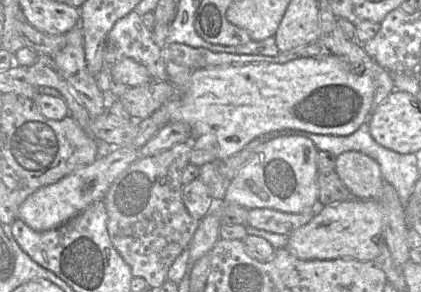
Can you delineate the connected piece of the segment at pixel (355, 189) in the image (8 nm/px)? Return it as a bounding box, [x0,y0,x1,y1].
[335,151,384,199]

